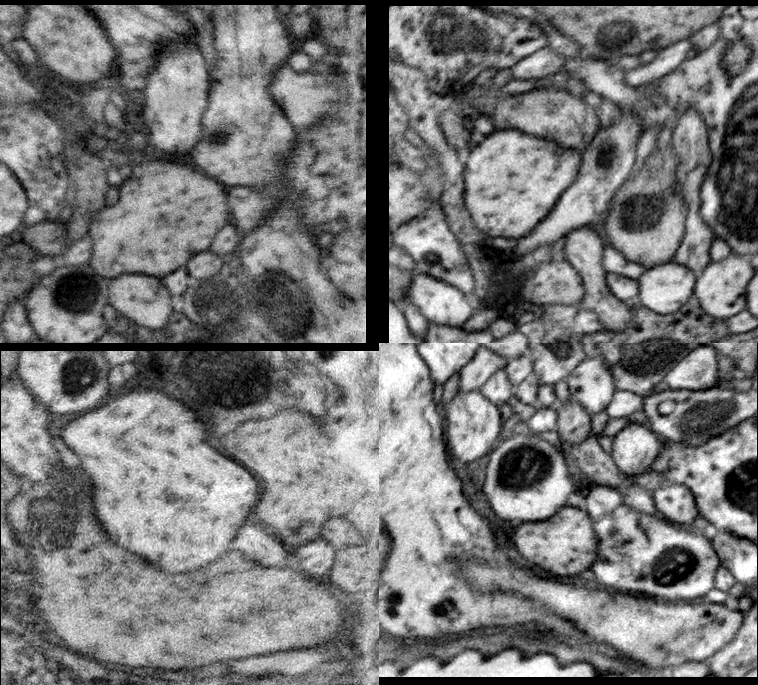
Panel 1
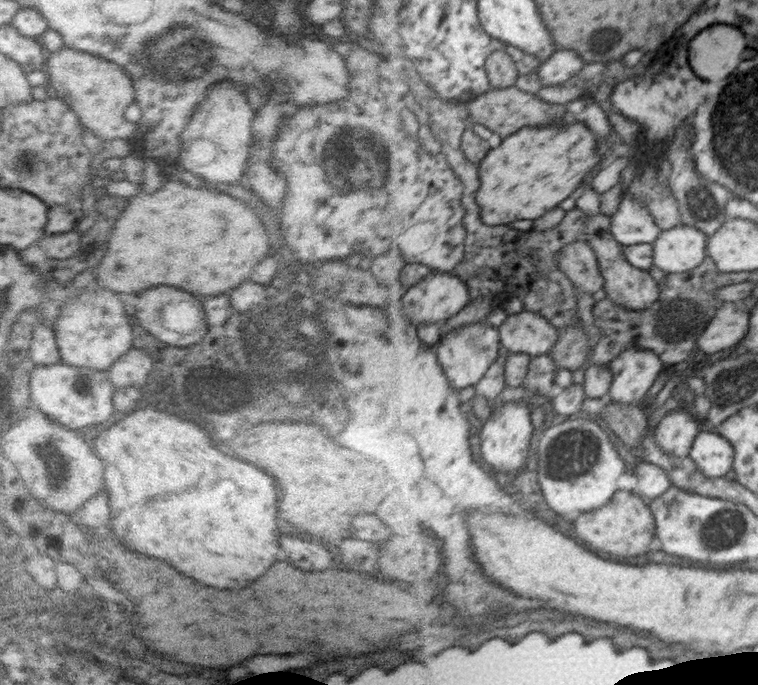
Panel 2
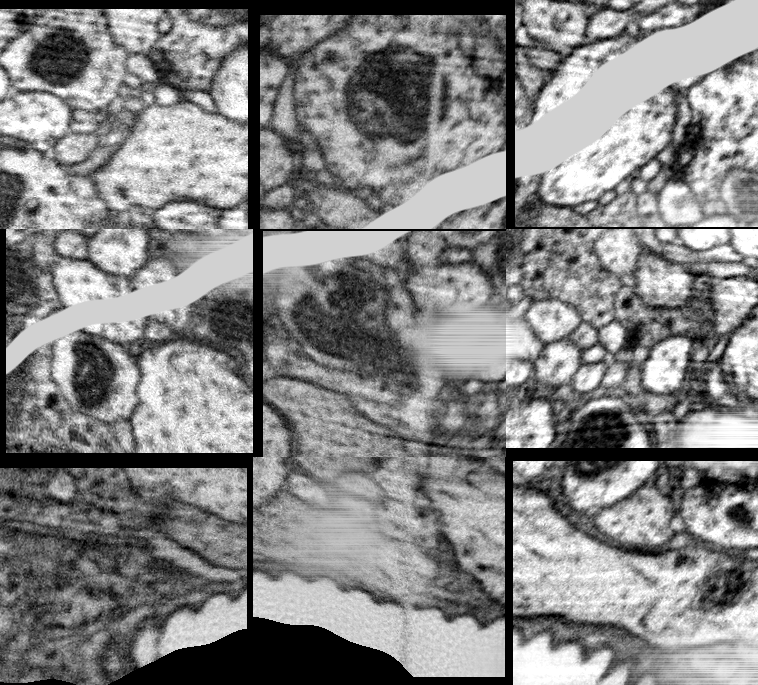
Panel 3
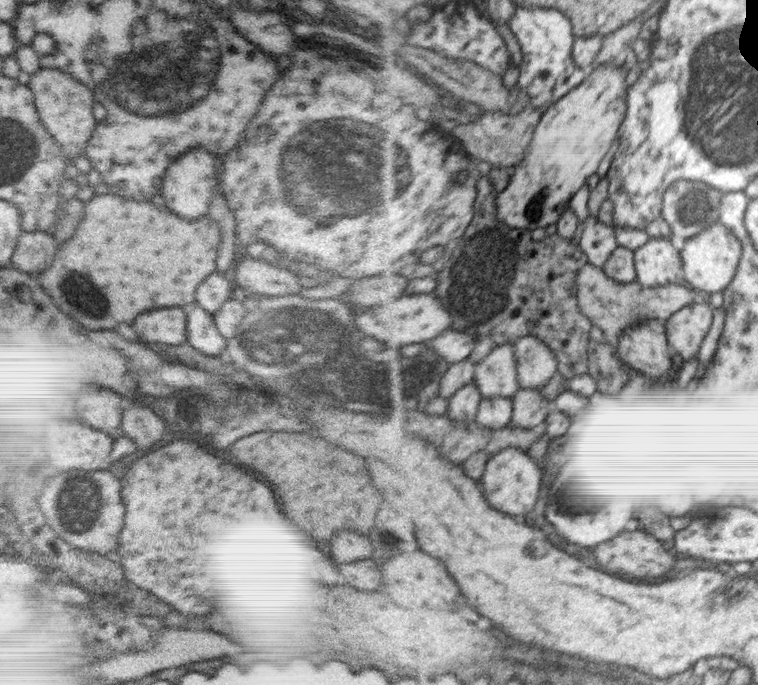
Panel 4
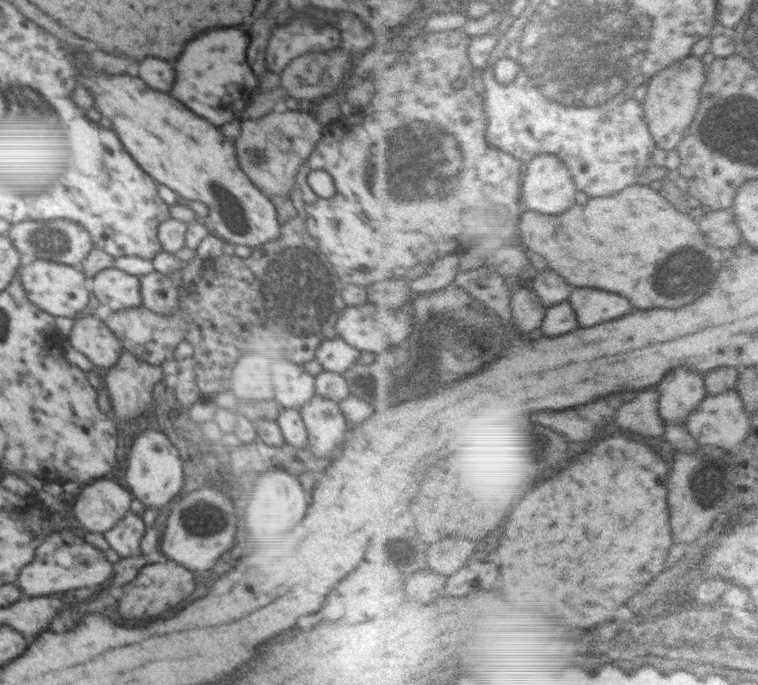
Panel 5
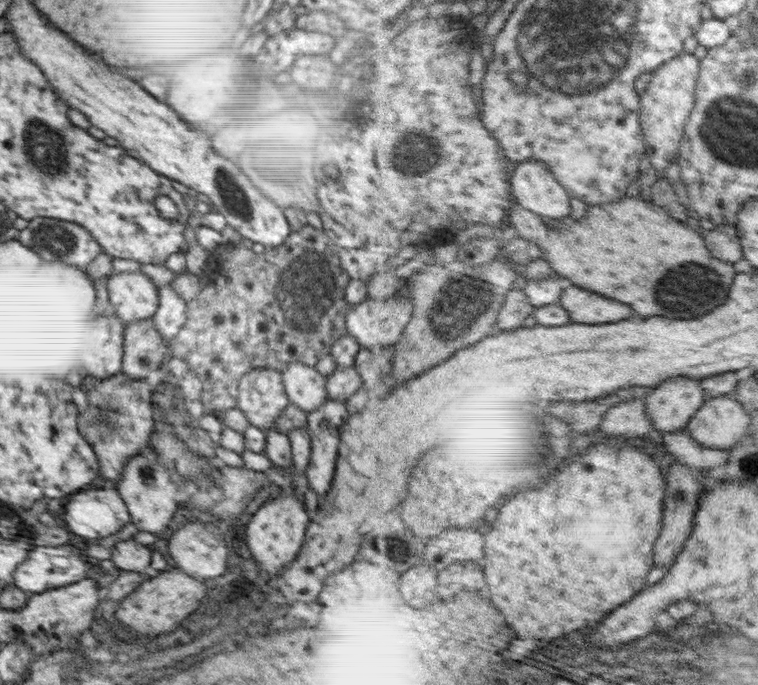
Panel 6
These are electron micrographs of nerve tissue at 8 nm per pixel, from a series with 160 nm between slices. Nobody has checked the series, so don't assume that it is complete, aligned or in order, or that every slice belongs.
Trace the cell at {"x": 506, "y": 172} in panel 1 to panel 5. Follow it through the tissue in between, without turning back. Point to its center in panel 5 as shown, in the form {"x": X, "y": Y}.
{"x": 181, "y": 150}

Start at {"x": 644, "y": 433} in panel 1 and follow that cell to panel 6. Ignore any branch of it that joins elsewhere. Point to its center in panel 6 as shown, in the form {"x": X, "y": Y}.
{"x": 129, "y": 556}

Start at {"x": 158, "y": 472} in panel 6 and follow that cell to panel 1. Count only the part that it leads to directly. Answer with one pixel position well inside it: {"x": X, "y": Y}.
{"x": 591, "y": 385}

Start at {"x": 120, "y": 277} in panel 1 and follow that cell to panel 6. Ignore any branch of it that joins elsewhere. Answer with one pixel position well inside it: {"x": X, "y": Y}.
{"x": 590, "y": 308}

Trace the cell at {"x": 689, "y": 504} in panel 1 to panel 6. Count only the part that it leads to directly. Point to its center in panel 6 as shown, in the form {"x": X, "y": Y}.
{"x": 95, "y": 513}

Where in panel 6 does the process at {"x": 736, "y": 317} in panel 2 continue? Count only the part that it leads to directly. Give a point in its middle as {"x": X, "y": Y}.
{"x": 100, "y": 344}

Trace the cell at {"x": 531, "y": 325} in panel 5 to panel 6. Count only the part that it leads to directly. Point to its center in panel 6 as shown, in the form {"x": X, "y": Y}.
{"x": 519, "y": 308}

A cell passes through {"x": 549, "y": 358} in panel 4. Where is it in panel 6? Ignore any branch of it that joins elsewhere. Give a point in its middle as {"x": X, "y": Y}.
{"x": 261, "y": 396}

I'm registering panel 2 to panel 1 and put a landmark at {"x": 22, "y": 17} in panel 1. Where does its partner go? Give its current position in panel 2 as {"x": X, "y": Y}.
{"x": 41, "y": 52}

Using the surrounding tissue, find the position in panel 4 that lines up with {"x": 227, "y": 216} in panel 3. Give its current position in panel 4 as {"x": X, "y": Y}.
{"x": 189, "y": 314}

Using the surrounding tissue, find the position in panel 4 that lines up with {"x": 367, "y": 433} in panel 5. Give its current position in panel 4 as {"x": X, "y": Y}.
{"x": 413, "y": 430}

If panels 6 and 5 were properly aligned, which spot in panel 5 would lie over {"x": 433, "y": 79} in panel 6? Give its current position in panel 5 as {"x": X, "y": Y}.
{"x": 435, "y": 87}

